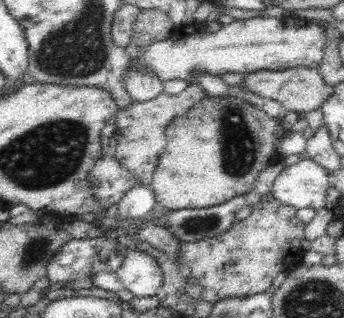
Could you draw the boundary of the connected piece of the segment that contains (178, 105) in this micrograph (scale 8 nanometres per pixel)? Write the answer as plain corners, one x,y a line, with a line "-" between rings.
196,81
193,84
183,85
179,94
169,94
164,91
149,102
137,102
133,100
129,108
118,108
115,114
116,128
115,140
117,147
112,151
117,161
133,173
136,180
143,186
150,186
153,171
157,166
159,157
166,149
167,125
180,114
185,114
192,106
195,106
202,98
209,97

